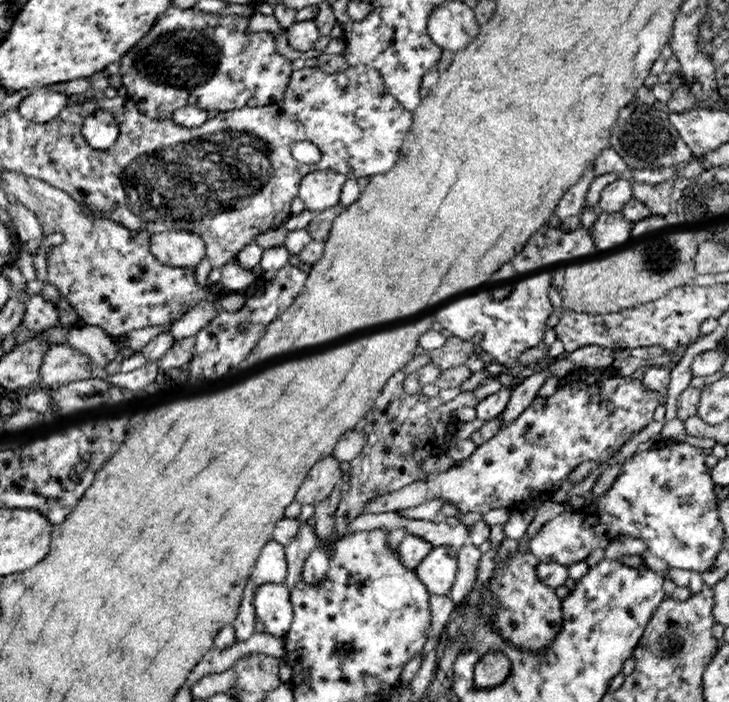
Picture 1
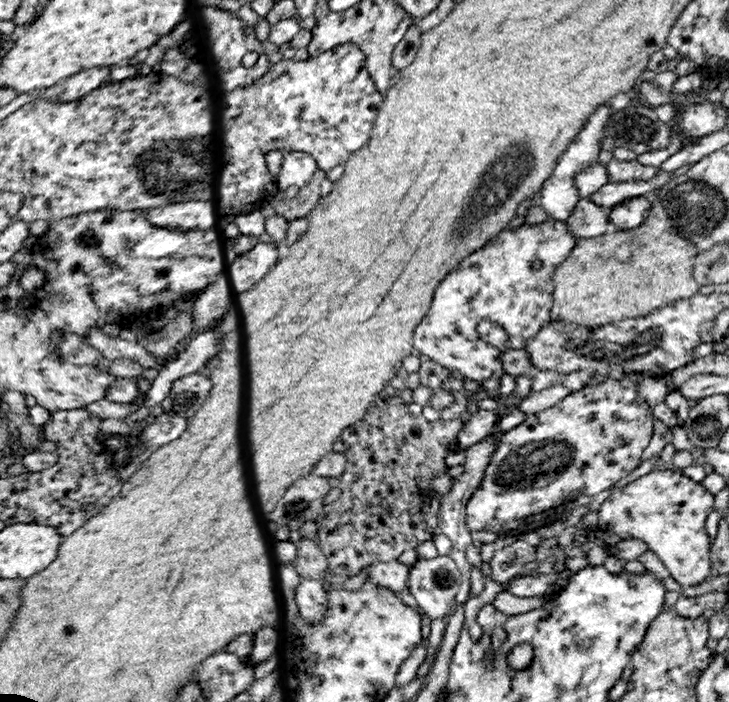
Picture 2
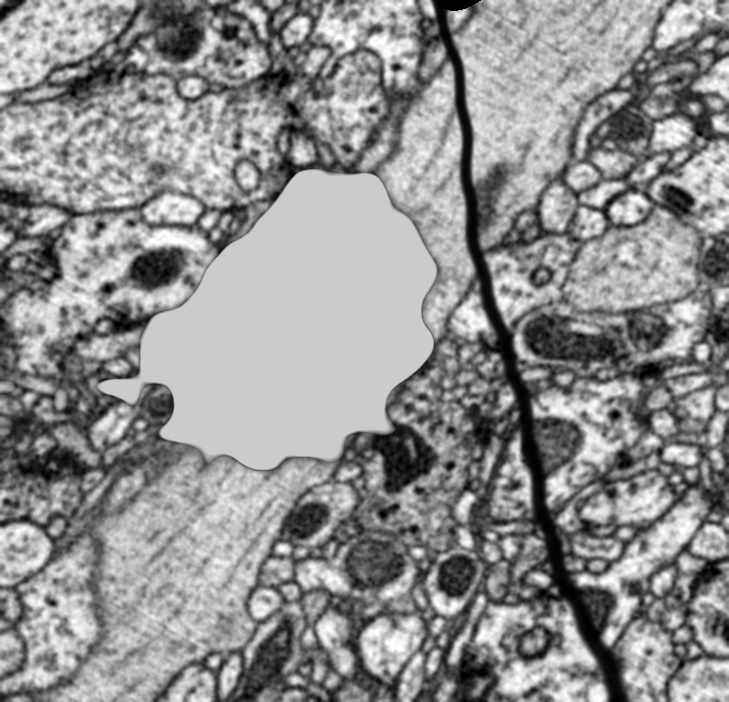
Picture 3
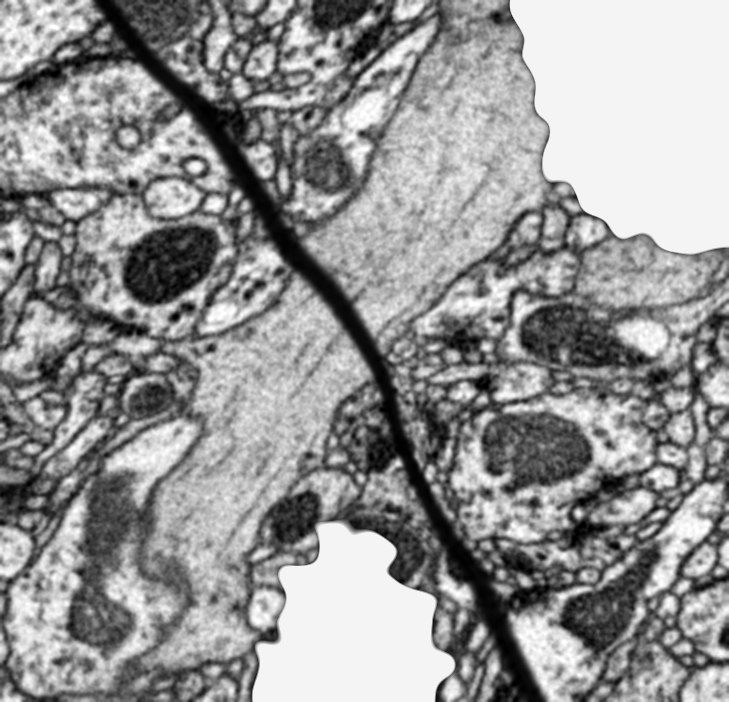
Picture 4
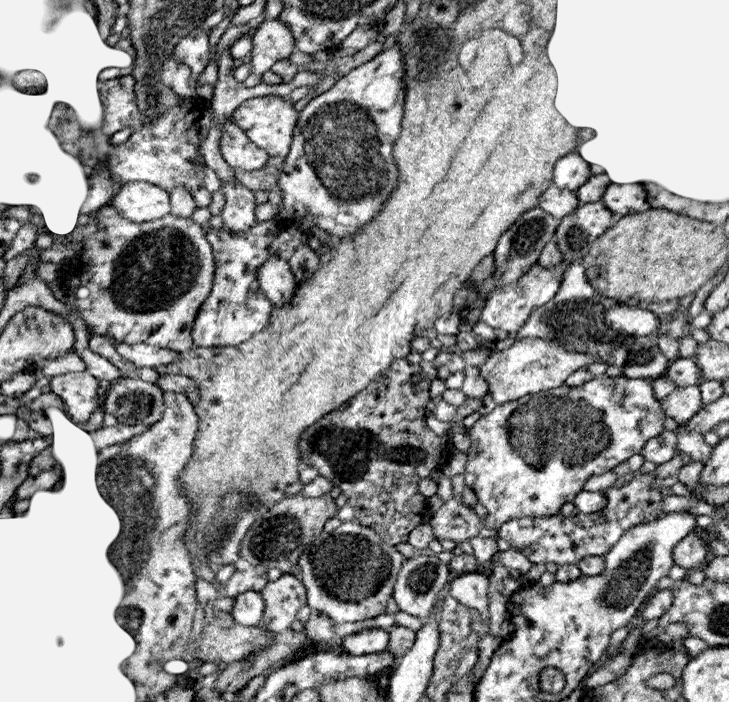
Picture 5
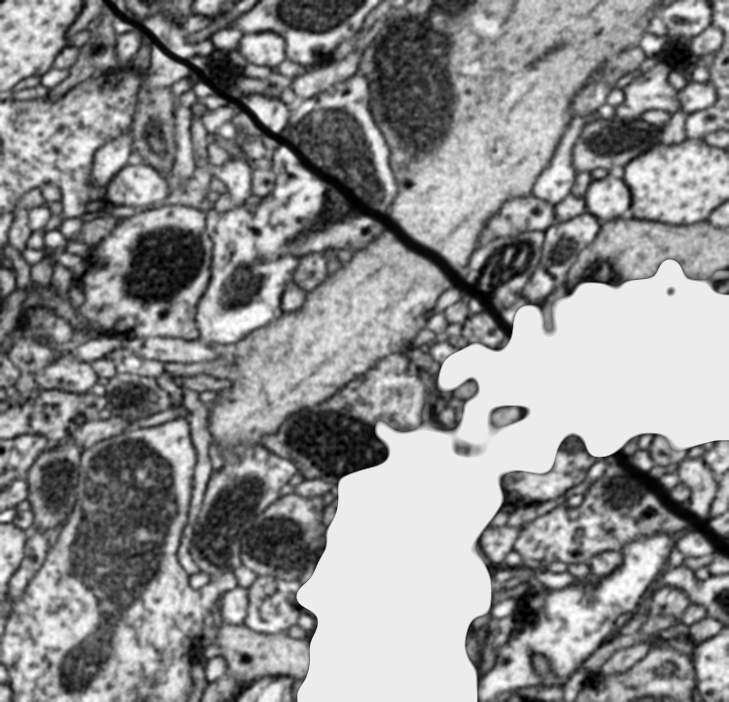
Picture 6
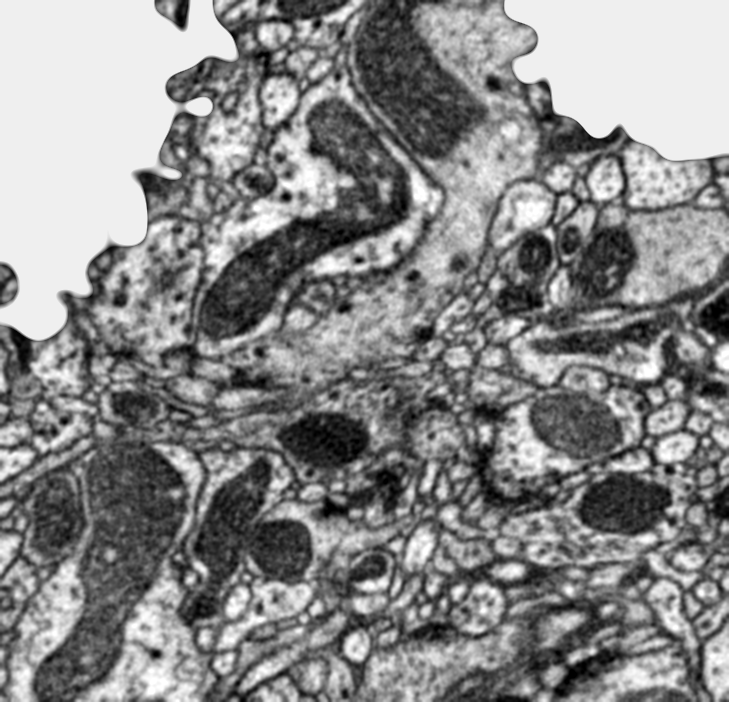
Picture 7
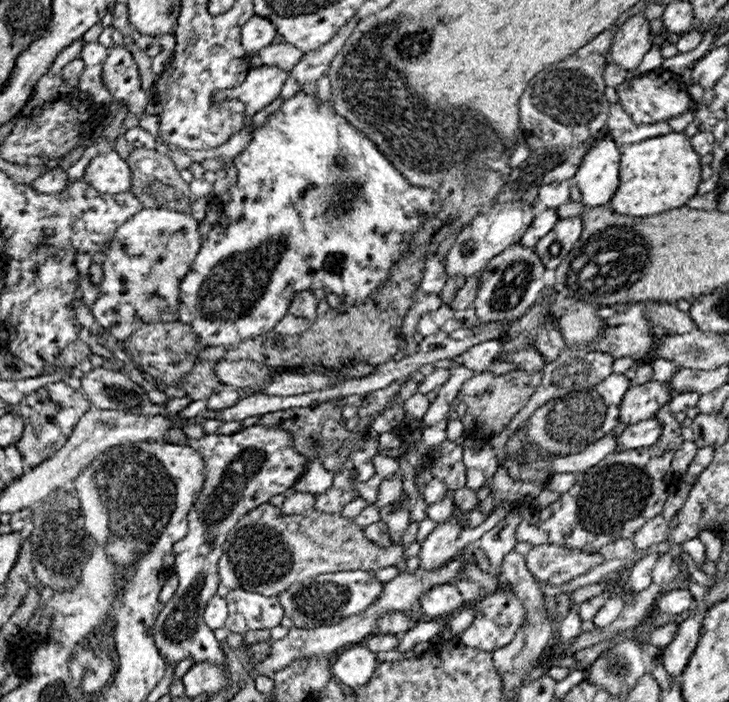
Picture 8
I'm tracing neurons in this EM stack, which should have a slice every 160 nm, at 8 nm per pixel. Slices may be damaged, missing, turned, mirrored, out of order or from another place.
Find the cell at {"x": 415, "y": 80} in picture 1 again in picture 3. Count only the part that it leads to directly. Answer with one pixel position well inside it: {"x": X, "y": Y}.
{"x": 373, "y": 7}

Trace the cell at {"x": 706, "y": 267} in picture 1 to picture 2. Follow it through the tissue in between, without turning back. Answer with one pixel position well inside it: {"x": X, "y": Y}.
{"x": 720, "y": 263}

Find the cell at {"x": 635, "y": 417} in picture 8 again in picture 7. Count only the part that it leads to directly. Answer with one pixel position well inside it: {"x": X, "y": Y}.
{"x": 672, "y": 418}

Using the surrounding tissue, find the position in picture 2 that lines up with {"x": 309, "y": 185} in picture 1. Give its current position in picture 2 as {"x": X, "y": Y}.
{"x": 294, "y": 170}

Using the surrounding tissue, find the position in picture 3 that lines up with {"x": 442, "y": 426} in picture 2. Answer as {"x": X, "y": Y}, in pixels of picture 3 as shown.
{"x": 477, "y": 411}

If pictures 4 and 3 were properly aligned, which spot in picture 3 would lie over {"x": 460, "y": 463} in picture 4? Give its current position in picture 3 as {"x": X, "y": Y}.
{"x": 502, "y": 456}

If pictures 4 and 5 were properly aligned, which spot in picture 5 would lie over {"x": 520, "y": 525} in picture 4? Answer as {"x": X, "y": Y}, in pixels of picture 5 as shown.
{"x": 538, "y": 513}

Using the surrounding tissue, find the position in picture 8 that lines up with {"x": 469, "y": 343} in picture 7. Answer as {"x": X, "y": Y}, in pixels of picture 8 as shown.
{"x": 450, "y": 355}

